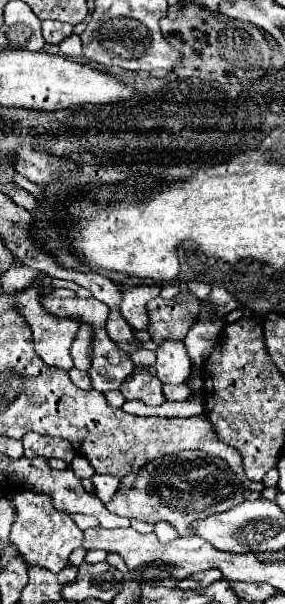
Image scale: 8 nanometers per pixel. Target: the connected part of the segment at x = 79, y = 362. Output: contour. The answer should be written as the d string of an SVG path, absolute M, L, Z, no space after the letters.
M80 326L74 342L72 342L72 360L74 366L80 370L90 368L90 344L92 344L92 328L90 326Z

